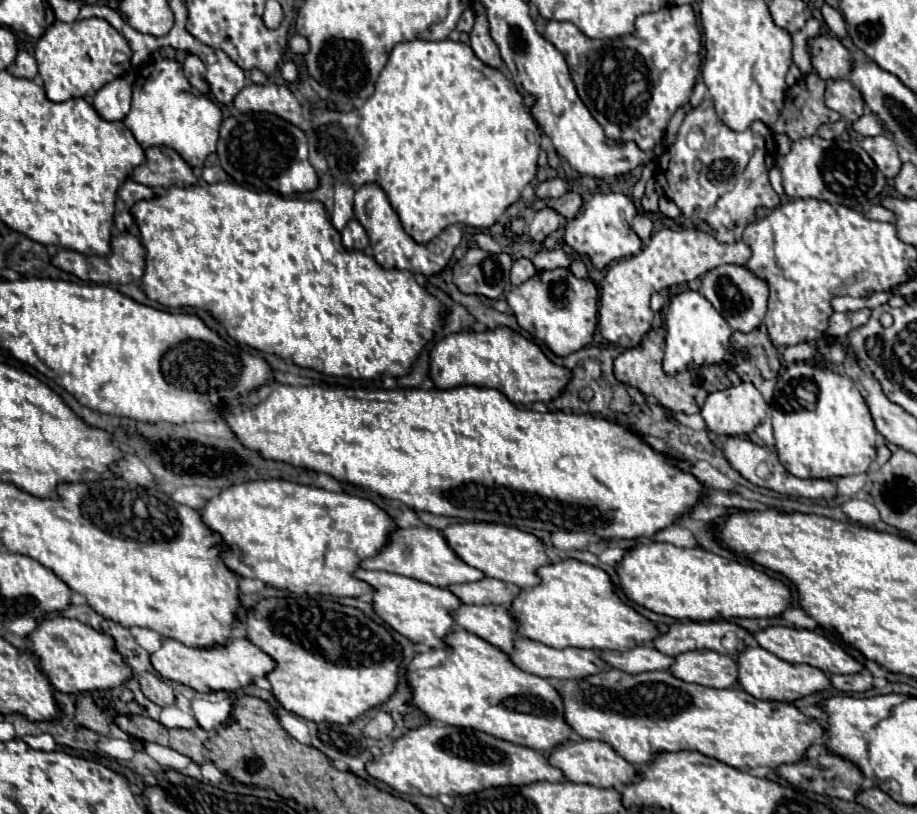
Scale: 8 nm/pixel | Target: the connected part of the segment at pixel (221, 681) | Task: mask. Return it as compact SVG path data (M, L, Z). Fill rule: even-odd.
M231 638L227 646L213 648L189 648L177 640L163 640L163 648L151 654L151 662L163 678L187 684L197 692L237 692L239 688L253 684L257 678L267 676L275 668L275 660L269 654L259 650L249 640L237 638Z

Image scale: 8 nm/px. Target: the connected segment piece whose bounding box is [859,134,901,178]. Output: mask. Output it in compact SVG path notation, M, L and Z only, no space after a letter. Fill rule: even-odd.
M879 134L875 138L861 138L859 144L875 160L877 168L887 178L895 178L897 176L897 172L901 170L901 160L899 160L897 144L887 134Z

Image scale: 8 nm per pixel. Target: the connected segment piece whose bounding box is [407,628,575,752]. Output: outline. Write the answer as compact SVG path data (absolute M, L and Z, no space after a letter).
M457 628L455 632L445 636L445 642L449 648L417 654L407 668L407 676L413 686L413 704L419 710L423 710L431 720L439 720L451 726L465 726L465 728L481 730L495 738L521 744L539 752L549 752L575 734L571 726L567 726L565 722L561 694L547 678L539 678L539 676L523 672L519 666L515 666L509 660L509 656L503 650L499 650L497 646L489 644L487 640L463 628Z

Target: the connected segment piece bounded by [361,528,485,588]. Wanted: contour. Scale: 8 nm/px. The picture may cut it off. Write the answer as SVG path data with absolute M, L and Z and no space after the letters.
M399 528L391 534L389 544L369 560L361 562L365 570L383 570L401 576L409 576L433 586L451 586L451 584L467 584L485 578L485 574L473 566L467 566L447 544L445 536L439 530L429 528Z

